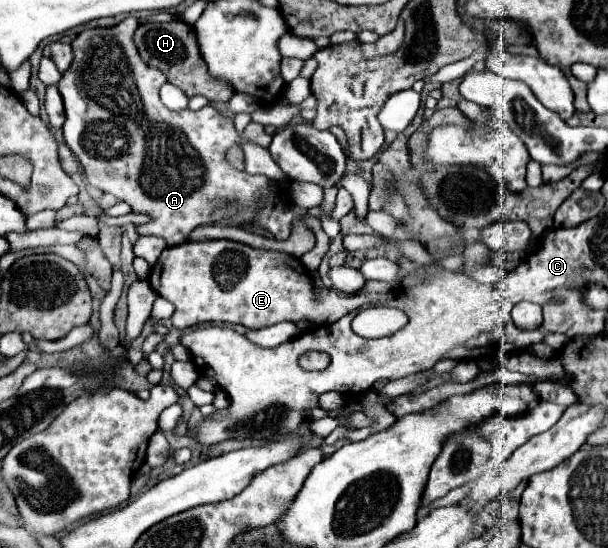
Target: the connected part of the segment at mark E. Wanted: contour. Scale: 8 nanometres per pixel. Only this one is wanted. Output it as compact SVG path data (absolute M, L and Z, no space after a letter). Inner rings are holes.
M186 241L166 247L148 277L152 289L168 299L176 311L170 317L176 329L198 323L240 323L248 329L262 329L282 321L312 321L330 325L346 313L368 305L388 301L392 293L340 295L328 287L316 287L304 265L288 255L266 249L252 249L236 241Z

